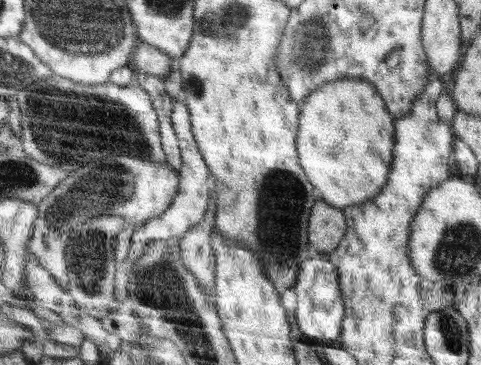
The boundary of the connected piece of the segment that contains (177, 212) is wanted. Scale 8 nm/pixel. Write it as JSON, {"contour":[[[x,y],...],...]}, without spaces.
{"contour":[[[174,100],[172,104],[172,113],[169,113],[170,121],[172,122],[173,130],[175,131],[177,142],[179,143],[179,150],[181,151],[181,183],[180,191],[166,208],[163,215],[158,217],[151,217],[142,226],[134,229],[131,236],[131,244],[127,257],[116,265],[115,268],[115,284],[120,289],[119,293],[127,297],[128,275],[132,263],[136,261],[145,251],[147,245],[152,240],[170,239],[174,237],[181,238],[194,225],[198,225],[203,221],[204,214],[208,207],[208,191],[212,187],[211,175],[209,167],[206,165],[202,154],[197,146],[197,141],[194,139],[193,131],[191,130],[191,119],[188,108],[183,100]]]}

